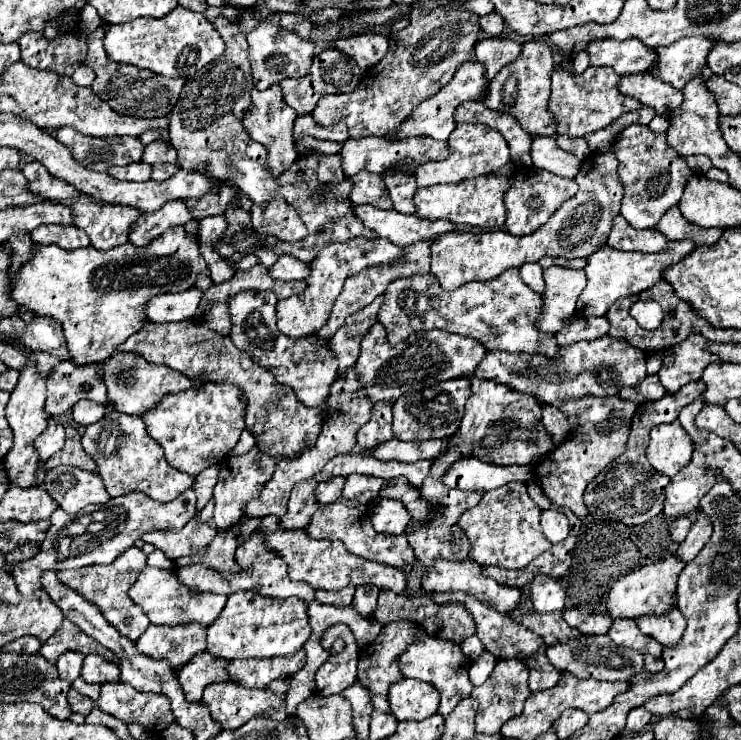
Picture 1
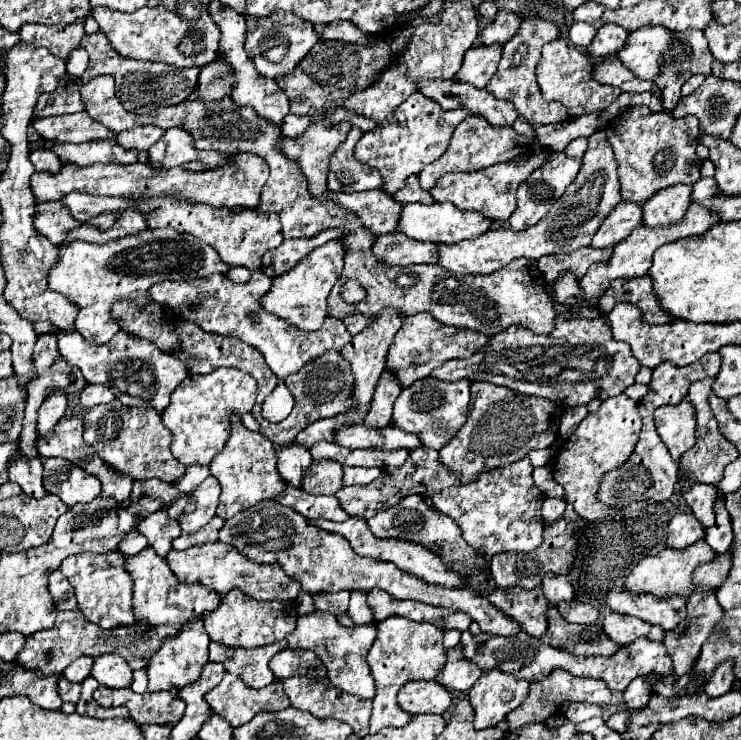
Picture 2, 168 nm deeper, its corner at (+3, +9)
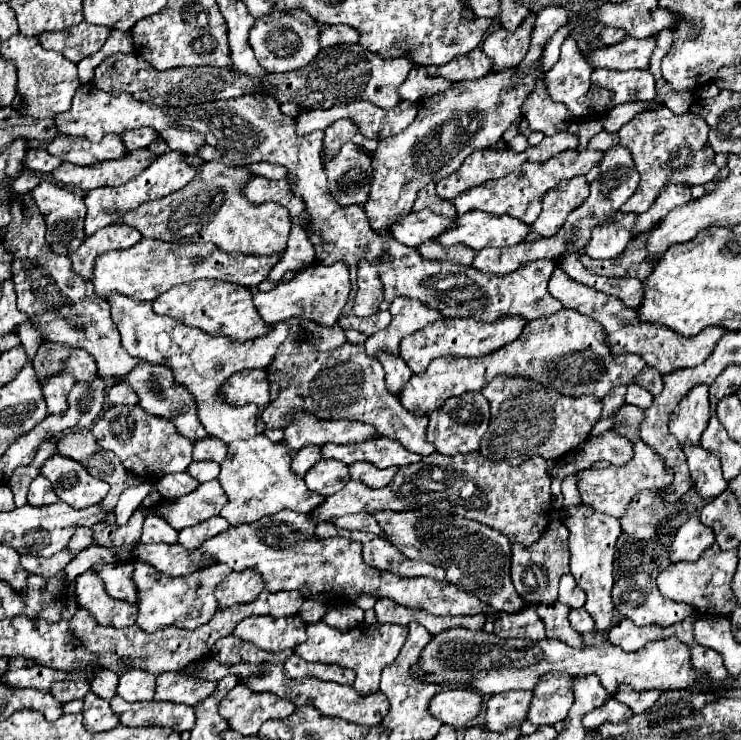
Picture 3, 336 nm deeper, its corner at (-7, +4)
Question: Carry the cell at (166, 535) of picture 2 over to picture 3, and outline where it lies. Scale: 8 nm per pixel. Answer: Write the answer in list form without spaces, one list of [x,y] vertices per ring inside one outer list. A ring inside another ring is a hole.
[[[147,516],[143,522],[143,536],[141,540],[145,544],[155,544],[155,542],[165,542],[165,544],[177,544],[179,532],[169,526],[167,520],[157,518],[157,516]]]

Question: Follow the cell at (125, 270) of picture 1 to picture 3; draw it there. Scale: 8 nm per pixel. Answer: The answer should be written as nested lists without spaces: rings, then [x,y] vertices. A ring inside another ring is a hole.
[[[141,238],[135,246],[127,250],[111,250],[95,258],[93,268],[93,288],[95,294],[107,300],[113,292],[139,298],[139,300],[153,300],[161,292],[167,292],[175,284],[193,282],[199,278],[215,278],[235,282],[247,288],[261,284],[269,270],[279,262],[279,258],[259,258],[259,256],[245,256],[245,254],[223,254],[217,246],[211,244],[195,244],[195,242],[163,242],[153,238]]]

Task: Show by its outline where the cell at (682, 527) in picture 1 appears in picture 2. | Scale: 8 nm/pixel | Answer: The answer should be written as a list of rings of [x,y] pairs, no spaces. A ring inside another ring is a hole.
[[[691,513],[673,515],[673,519],[669,521],[667,547],[685,549],[685,547],[693,545],[695,541],[699,541],[703,537],[705,537],[705,529],[703,529],[703,525]]]

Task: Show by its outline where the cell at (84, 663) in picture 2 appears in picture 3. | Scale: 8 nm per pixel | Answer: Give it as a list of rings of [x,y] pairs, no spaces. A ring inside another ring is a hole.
[[[97,670],[95,672],[95,678],[91,678],[89,686],[91,686],[91,690],[97,696],[101,696],[105,700],[111,700],[115,696],[117,680],[119,680],[119,676],[115,672],[111,672],[111,670]]]

